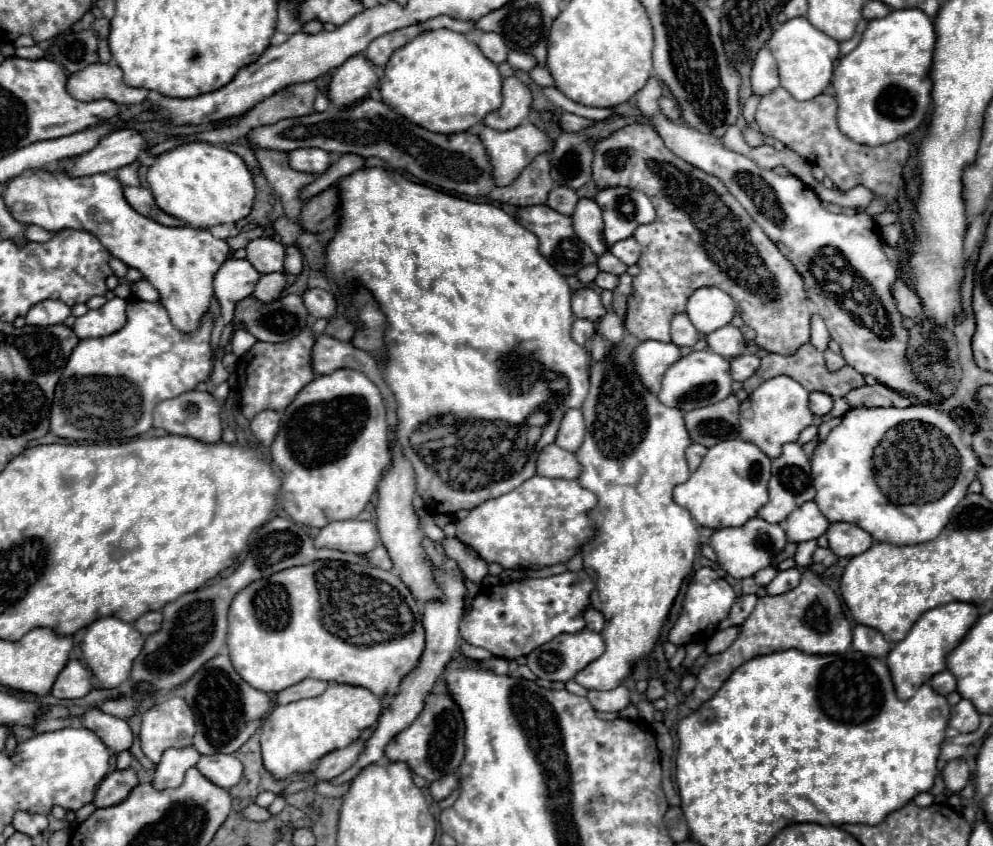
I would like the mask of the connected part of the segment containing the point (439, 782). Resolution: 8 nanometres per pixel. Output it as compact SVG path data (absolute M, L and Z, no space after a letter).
M452 773L452 775L444 775L440 779L436 779L432 785L430 785L430 795L440 801L440 799L446 799L454 789L458 787L458 777Z

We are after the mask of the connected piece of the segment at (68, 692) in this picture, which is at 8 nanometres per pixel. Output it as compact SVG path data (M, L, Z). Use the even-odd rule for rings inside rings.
M70 659L68 665L58 675L52 687L52 695L58 699L78 699L78 697L84 697L90 689L92 689L92 683L84 665L78 659Z

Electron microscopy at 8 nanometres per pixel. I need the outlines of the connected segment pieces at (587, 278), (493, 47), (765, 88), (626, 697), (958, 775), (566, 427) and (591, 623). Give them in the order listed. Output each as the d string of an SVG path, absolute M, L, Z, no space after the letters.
M592 263L592 265L586 265L586 267L582 267L580 271L578 271L578 279L584 283L584 285L590 285L594 279L596 279L596 275L598 275L598 265L596 263Z
M482 33L482 37L478 39L478 47L490 61L494 63L506 61L508 47L504 45L502 37L498 37L498 33Z
M762 47L758 51L758 57L754 61L754 69L752 69L752 93L758 97L766 97L770 95L776 87L778 87L778 67L776 61L772 57L772 53Z
M626 685L610 691L588 691L588 701L596 711L620 711L630 703L630 691Z
M952 759L946 763L944 771L942 771L942 777L944 777L944 783L946 783L946 789L956 793L960 791L968 779L970 779L970 769L968 769L968 763L964 759Z
M568 409L564 419L562 419L556 443L566 451L576 451L582 445L582 437L584 437L582 411L580 409Z
M588 607L588 609L586 609L584 619L586 619L586 627L588 627L588 629L594 629L594 631L602 631L604 621L606 621L604 615L602 615L598 609L594 609L594 607Z

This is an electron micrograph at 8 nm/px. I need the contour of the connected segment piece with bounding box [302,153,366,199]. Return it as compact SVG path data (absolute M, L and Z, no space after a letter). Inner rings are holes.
M348 153L348 155L342 155L336 163L332 163L332 165L328 167L328 171L326 171L322 177L318 177L312 185L308 185L308 187L302 191L302 197L304 197L304 199L310 199L310 197L318 195L320 191L324 191L324 189L328 189L330 185L334 185L338 179L352 175L354 171L362 169L364 165L366 165L366 161L364 161L362 157L358 157L358 155L350 155L350 153Z

